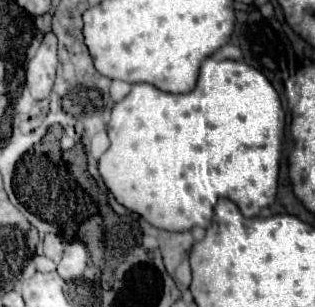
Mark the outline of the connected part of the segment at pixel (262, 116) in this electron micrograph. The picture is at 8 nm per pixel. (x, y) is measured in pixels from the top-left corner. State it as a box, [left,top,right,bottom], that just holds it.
[98,59,285,231]

